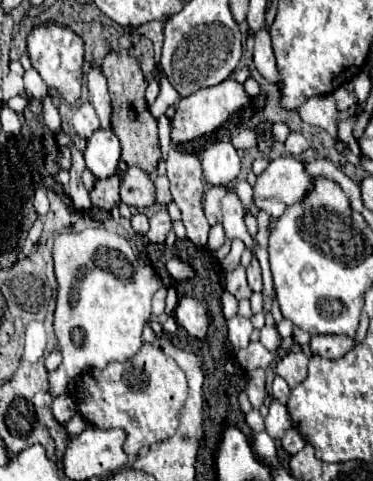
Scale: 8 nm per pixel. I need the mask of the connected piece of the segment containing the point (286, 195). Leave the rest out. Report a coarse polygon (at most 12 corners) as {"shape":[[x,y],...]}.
{"shape":[[281,156],[257,176],[253,200],[279,218],[311,176],[303,162]]}

